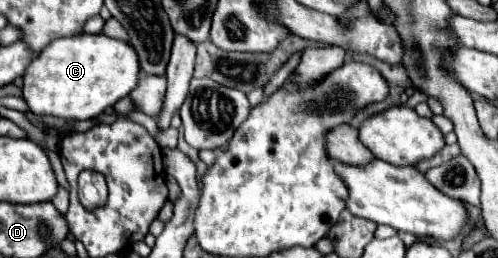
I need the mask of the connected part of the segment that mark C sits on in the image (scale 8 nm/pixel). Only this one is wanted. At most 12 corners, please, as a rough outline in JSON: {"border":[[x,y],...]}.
{"border":[[106,35],[48,43],[22,75],[34,115],[88,121],[140,79]]}

